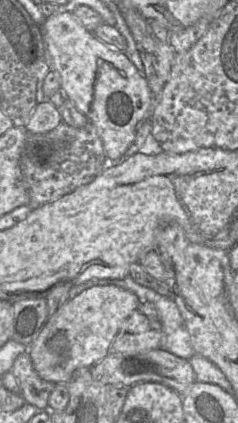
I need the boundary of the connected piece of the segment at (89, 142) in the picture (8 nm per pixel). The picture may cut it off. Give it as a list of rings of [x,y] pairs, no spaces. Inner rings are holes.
[[[61,121],[49,132],[27,133],[20,168],[30,197],[28,206],[37,208],[92,182],[107,167],[108,162],[103,143],[89,122],[82,128],[74,128]]]

